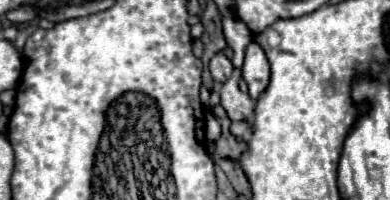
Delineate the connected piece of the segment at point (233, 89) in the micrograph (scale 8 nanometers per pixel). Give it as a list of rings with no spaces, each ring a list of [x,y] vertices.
[[[234,68],[232,75],[225,84],[221,84],[221,106],[227,110],[229,120],[233,122],[253,122],[255,102],[249,98],[249,94],[239,90],[238,82],[241,78],[241,70]]]

